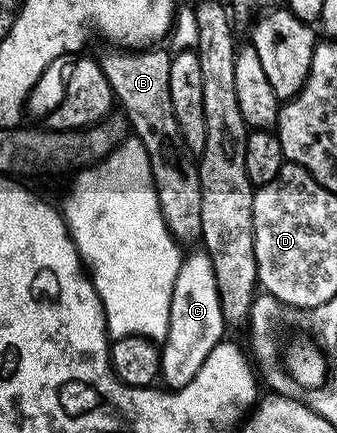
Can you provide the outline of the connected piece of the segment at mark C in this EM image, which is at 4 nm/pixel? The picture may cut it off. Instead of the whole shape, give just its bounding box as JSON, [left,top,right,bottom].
[161,249,228,389]

